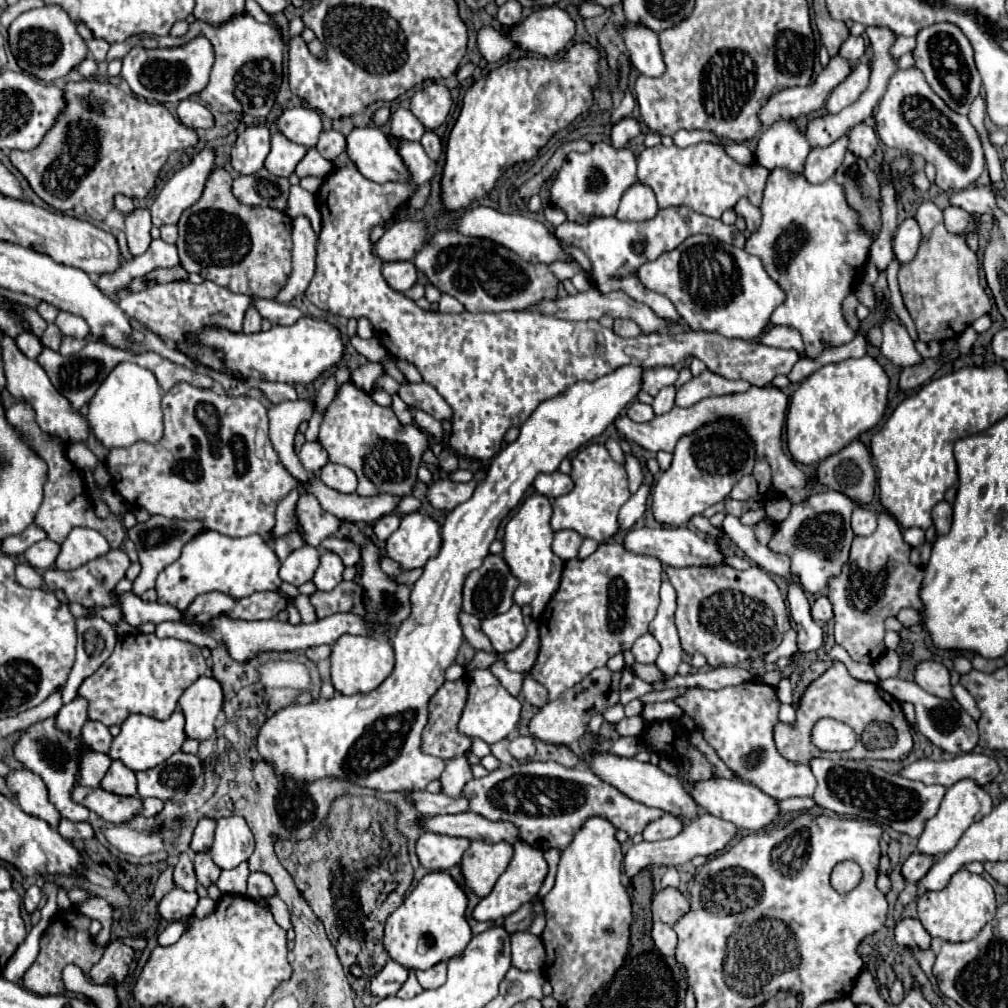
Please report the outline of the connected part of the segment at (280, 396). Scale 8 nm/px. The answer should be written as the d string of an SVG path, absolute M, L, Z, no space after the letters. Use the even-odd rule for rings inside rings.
M265 381L265 385L259 385L259 389L263 391L263 395L273 405L283 403L283 401L295 401L297 399L295 387L293 385L287 385L287 383L269 383L269 381Z

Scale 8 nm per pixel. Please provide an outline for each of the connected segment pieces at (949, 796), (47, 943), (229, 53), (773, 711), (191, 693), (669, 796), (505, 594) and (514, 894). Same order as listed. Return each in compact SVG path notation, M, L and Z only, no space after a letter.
M963 779L963 781L955 783L953 787L947 789L937 815L927 821L925 831L921 833L919 843L917 843L917 851L923 855L931 855L931 857L941 857L941 855L949 853L957 845L959 837L969 829L969 825L981 821L985 815L991 813L991 809L993 809L991 797L975 781Z
M75 907L57 909L57 913L53 915L49 927L45 929L45 933L41 937L41 951L39 951L35 963L23 975L23 987L27 991L33 991L37 995L59 995L59 993L65 993L67 989L63 985L61 971L69 963L77 965L85 973L85 977L89 975L89 969L103 955L103 947L95 945L91 933L89 933L89 923L91 923L91 919L85 917L83 913L79 913Z
M249 13L235 15L227 23L221 23L221 25L209 25L209 23L203 23L197 19L189 25L189 31L181 37L171 37L171 35L167 35L167 37L151 37L151 35L129 37L123 43L111 45L111 49L107 53L107 61L125 57L137 45L147 47L147 49L179 47L197 35L205 35L215 47L215 65L211 71L211 81L199 93L199 99L205 101L211 109L221 111L221 113L237 111L237 113L245 113L251 117L265 117L271 111L273 101L275 101L281 81L283 81L283 41L271 25L255 21Z
M745 683L723 687L717 691L689 689L677 697L675 703L701 727L705 741L719 753L725 765L743 781L757 785L763 793L775 799L787 797L813 797L817 779L807 765L797 765L781 757L773 741L773 725L779 721L779 699L773 687Z
M199 677L179 699L185 715L185 735L205 741L215 733L215 721L223 707L223 689L213 677Z
M593 753L585 761L597 777L601 777L609 785L617 787L621 793L625 793L633 801L639 801L647 807L663 809L669 815L683 817L683 819L689 819L689 821L695 819L695 815L699 815L695 799L691 799L691 795L687 793L685 785L679 781L679 777L667 775L665 771L661 771L659 767L655 767L651 763L641 763L641 761L635 761L635 759L627 759L627 757L619 757L619 755L605 755L605 753Z
M487 555L483 565L469 573L463 587L463 611L479 619L511 609L517 577L501 555Z
M523 841L515 843L513 849L515 849L515 855L513 855L509 867L507 867L505 873L497 879L493 891L477 903L477 907L475 907L473 913L471 913L473 919L497 923L499 919L515 913L523 903L531 901L531 899L537 895L537 891L539 891L539 887L541 887L541 883L543 883L543 879L545 879L545 875L547 875L547 863L545 863L545 859L543 859L543 853L541 853L539 849L535 849L535 847L531 847L529 843L523 843Z

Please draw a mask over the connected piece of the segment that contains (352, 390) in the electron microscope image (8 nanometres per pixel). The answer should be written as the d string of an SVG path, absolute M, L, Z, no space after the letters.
M347 381L325 411L319 443L327 449L331 463L345 465L357 475L359 495L391 493L401 497L413 493L421 455L429 449L429 435L413 423L399 425L391 409L377 405L371 395Z

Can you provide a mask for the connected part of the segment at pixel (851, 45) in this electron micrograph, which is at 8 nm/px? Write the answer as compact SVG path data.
M849 35L845 39L845 43L841 45L841 49L839 49L839 57L847 59L851 63L857 63L863 57L863 53L865 53L863 37L853 37L853 35Z

